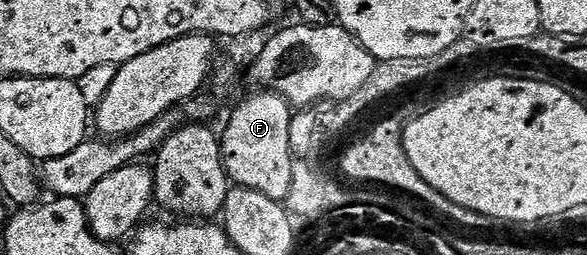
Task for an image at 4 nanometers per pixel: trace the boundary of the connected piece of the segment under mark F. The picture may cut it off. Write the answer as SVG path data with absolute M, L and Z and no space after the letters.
M253 95L250 99L245 99L233 111L233 116L229 119L229 124L225 127L225 132L220 132L221 152L225 168L229 174L230 180L238 187L255 189L267 197L278 201L285 201L288 193L291 191L292 183L292 165L295 160L293 150L291 149L291 133L289 126L293 120L295 111L286 99L280 97L268 97L269 99L260 99Z

